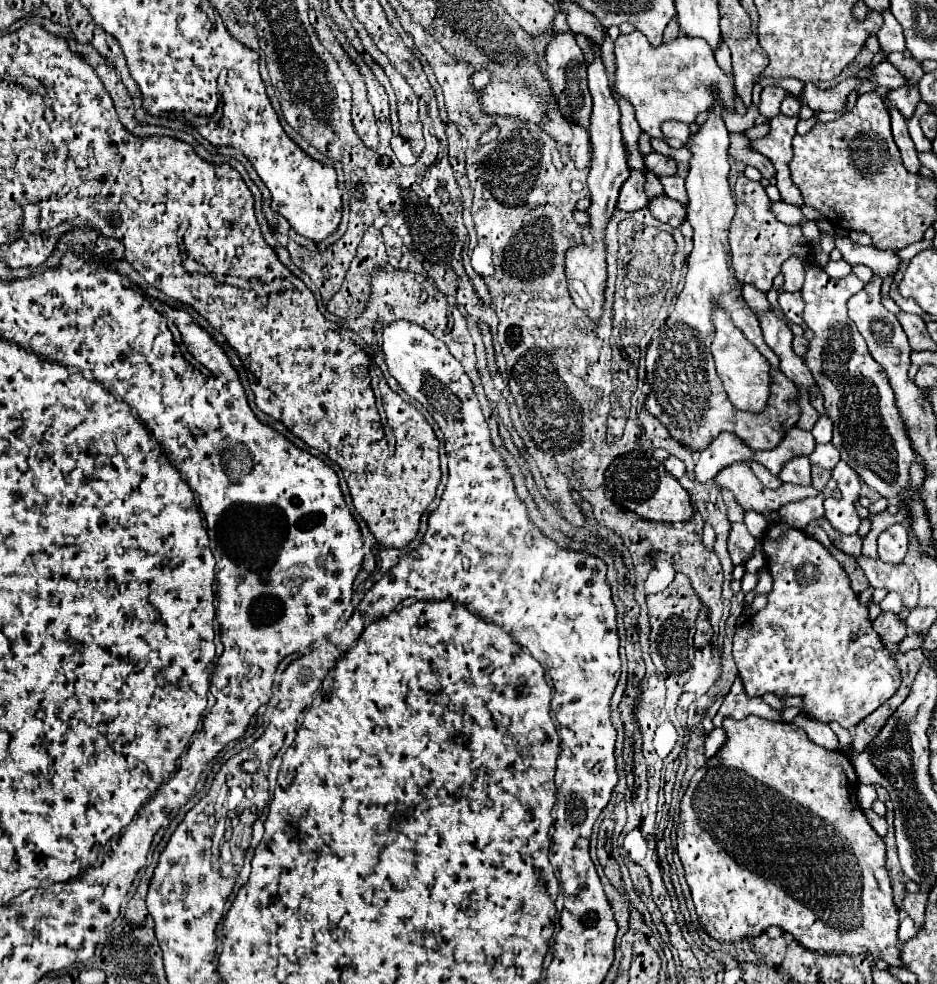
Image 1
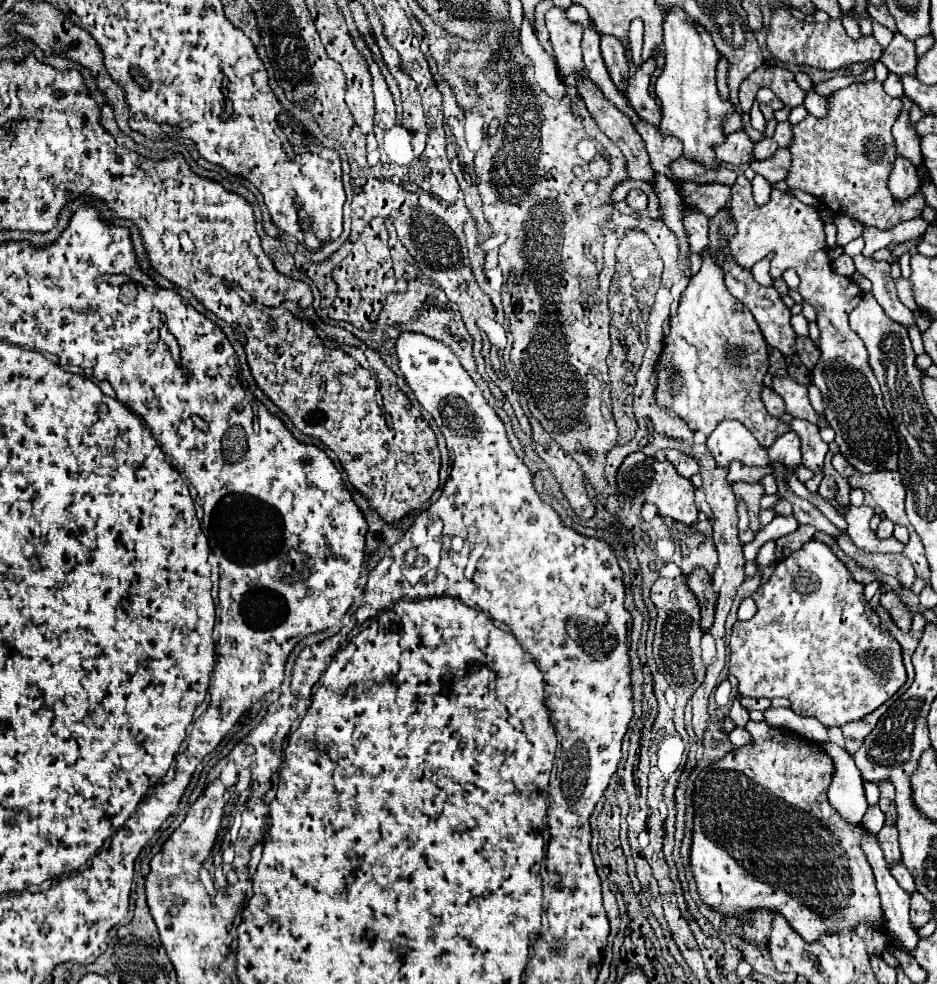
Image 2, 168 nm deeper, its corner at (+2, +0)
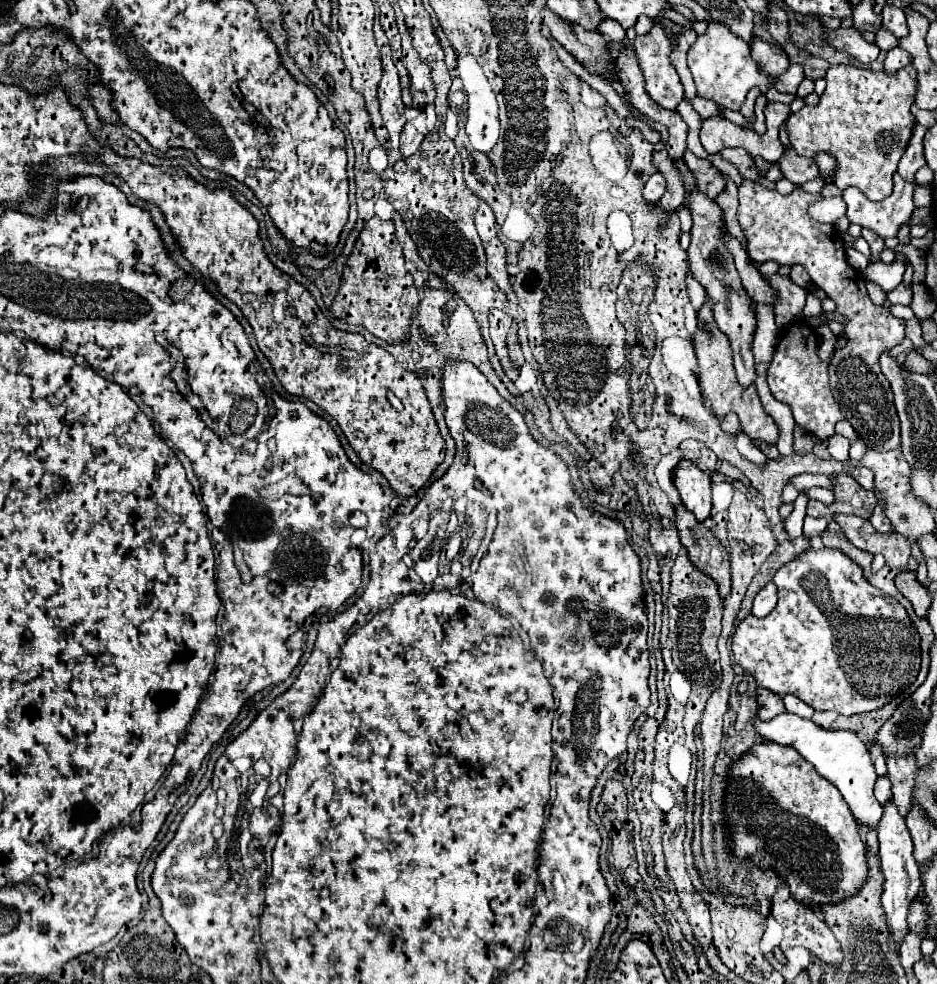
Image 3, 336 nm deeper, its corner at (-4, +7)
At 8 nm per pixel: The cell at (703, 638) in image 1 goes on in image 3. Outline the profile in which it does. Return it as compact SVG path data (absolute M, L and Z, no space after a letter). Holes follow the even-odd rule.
M682 504L676 506L676 526L690 562L718 584L720 598L730 596L730 564L726 548Z

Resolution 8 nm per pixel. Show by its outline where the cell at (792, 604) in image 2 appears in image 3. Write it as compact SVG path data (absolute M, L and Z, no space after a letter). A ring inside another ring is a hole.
M810 548L810 550L804 550L794 560L790 560L788 564L784 564L774 574L772 582L778 588L778 604L776 604L776 608L768 616L764 616L764 618L746 616L738 624L738 628L736 628L734 636L732 636L732 652L734 652L736 662L746 672L750 672L754 676L754 680L756 680L756 684L760 688L772 690L774 694L780 694L780 696L794 694L802 702L806 702L808 706L812 706L814 710L834 710L834 712L838 712L842 716L854 716L854 714L860 714L860 712L872 712L872 710L882 708L884 704L888 704L892 698L896 698L902 690L906 690L916 680L916 674L920 670L920 636L918 636L916 628L912 626L906 610L894 598L884 596L868 580L864 580L862 568L856 562L852 562L842 550L836 550L836 548L818 548L818 550Z

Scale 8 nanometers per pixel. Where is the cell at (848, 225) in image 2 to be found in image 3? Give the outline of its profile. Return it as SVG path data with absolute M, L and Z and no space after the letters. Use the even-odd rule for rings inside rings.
M894 172L894 192L892 196L888 196L886 200L882 202L874 202L866 198L864 194L860 194L856 188L850 188L850 190L844 190L842 192L842 198L844 202L848 204L848 210L846 210L846 218L850 220L850 224L858 224L862 228L868 228L872 232L876 232L880 238L894 238L898 234L898 228L902 224L906 224L914 212L914 202L912 202L912 194L914 194L914 188L918 184L916 182L910 182L906 178L902 178L898 172Z

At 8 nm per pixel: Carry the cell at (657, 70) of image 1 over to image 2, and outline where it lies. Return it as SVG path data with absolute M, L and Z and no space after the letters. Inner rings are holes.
M650 59L646 63L642 63L642 67L636 71L636 75L628 79L626 93L628 93L630 105L634 107L638 117L652 123L654 127L658 127L660 119L662 119L662 111L660 111L658 101L650 95L650 77L652 77L654 69L656 67L650 67Z

